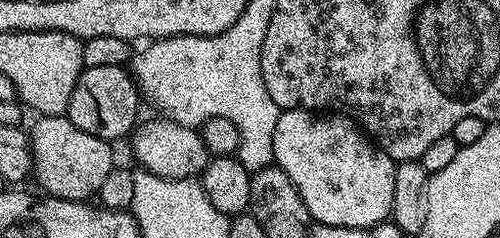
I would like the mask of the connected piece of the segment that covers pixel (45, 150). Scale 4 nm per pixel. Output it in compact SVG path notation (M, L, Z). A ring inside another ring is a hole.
M67 115L40 116L37 121L30 128L35 179L38 178L48 196L57 196L60 200L91 201L99 193L106 174L110 174L114 167L113 145L94 134L86 134L86 130L78 130Z

